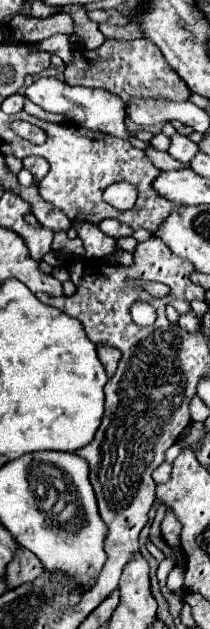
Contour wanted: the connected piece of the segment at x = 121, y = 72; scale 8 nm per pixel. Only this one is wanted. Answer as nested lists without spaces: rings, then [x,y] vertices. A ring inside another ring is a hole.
[[[106,38],[104,44],[96,50],[72,48],[72,62],[66,62],[64,82],[68,86],[86,86],[86,88],[102,88],[124,100],[128,106],[134,98],[154,98],[154,100],[170,100],[182,102],[188,100],[190,90],[180,80],[180,76],[168,66],[158,46],[154,46],[146,38],[138,40],[114,40]]]

